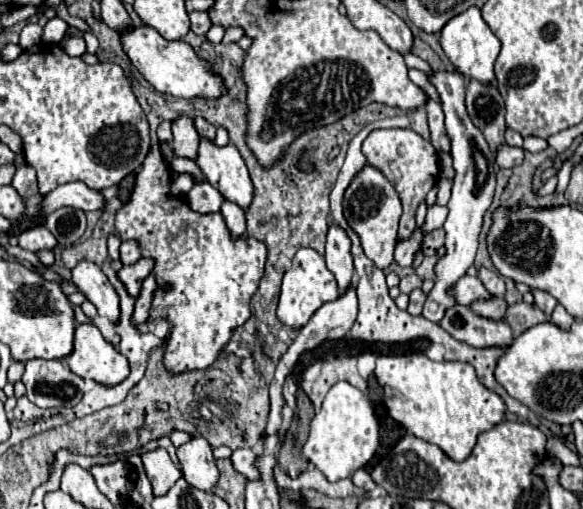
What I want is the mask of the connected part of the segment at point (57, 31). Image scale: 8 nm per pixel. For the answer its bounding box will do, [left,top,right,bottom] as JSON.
[43,17,65,43]

